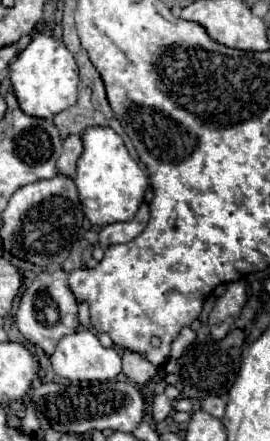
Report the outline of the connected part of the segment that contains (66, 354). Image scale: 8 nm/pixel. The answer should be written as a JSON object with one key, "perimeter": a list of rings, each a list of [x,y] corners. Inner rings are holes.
{"perimeter":[[[77,330],[77,332],[61,338],[55,352],[49,358],[51,358],[51,366],[53,366],[55,374],[65,380],[105,382],[105,380],[115,378],[121,372],[121,356],[113,348],[103,348],[91,330]]]}

